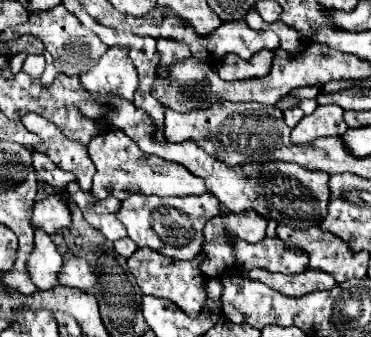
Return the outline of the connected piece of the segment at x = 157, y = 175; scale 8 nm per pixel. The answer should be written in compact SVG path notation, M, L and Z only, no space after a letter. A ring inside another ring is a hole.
M110 131L104 135L96 135L92 143L88 143L90 157L96 165L96 175L92 183L92 193L100 199L106 199L108 195L124 201L132 193L144 193L144 195L200 195L206 193L206 185L200 177L192 175L186 167L180 167L178 163L168 163L166 159L156 159L152 155L144 155L124 131Z

